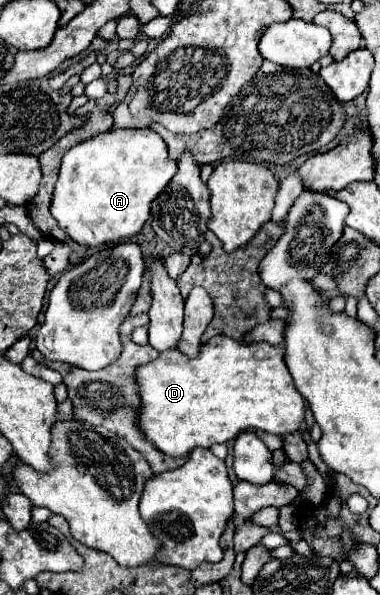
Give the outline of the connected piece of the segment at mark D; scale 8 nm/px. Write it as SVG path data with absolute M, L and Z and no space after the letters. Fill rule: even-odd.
M215 336L201 346L199 356L193 360L189 360L179 350L167 350L165 354L159 354L159 358L155 358L153 362L137 366L135 382L141 398L137 414L139 430L145 440L149 440L159 452L173 458L187 456L193 446L209 448L213 444L225 444L247 428L285 436L289 432L297 432L301 422L305 420L305 400L293 386L291 374L283 362L283 350L267 342L243 346L233 338Z

